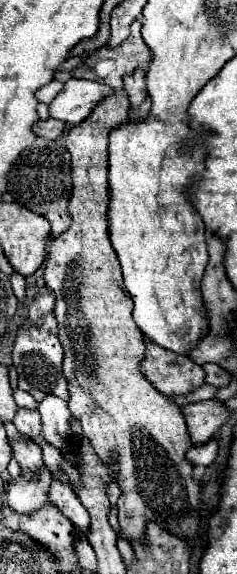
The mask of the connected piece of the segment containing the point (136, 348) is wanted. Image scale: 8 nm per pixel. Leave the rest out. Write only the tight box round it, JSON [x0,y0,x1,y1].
[45,21,201,543]

